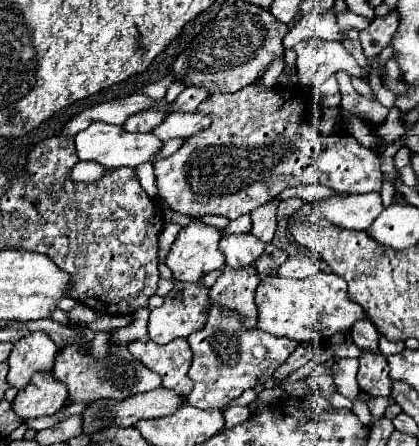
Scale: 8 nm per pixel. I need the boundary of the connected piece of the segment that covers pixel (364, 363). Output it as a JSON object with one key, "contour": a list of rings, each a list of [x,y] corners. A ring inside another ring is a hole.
{"contour":[[[361,350],[357,382],[359,382],[361,390],[365,390],[373,396],[389,396],[391,378],[389,378],[387,358],[381,352]]]}

